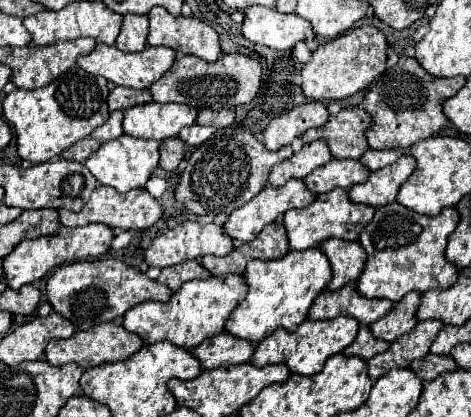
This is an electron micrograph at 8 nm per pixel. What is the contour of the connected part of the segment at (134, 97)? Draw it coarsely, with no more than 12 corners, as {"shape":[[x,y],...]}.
{"shape":[[115,86],[107,98],[111,112],[151,102],[149,90]]}

